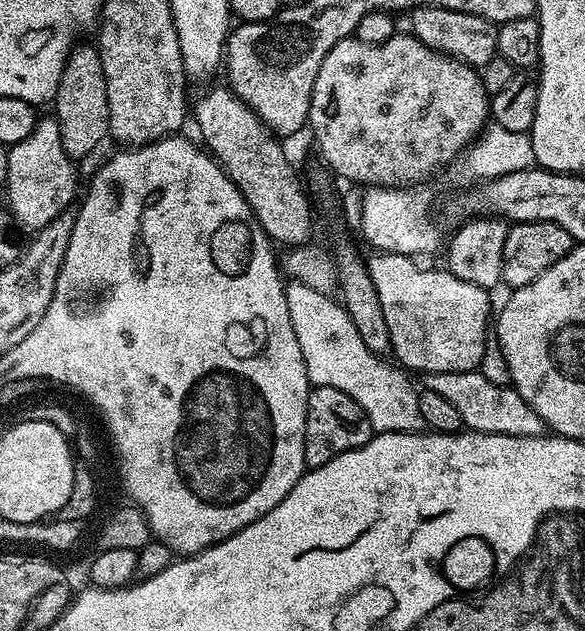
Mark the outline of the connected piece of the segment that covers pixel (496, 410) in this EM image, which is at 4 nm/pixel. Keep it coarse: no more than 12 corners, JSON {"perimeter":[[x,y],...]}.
{"perimeter":[[481,370],[431,372],[425,391],[448,398],[471,432],[543,435],[513,386]]}

